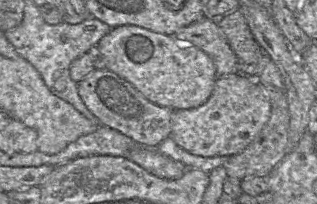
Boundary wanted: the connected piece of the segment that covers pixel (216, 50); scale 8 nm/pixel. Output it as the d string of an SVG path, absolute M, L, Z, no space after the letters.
M205 16L182 28L173 37L177 42L193 45L204 51L213 60L218 77L239 73L238 59L217 19Z

